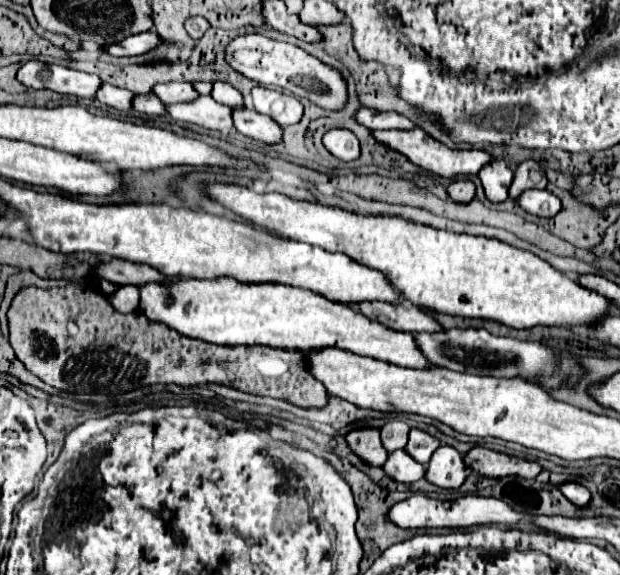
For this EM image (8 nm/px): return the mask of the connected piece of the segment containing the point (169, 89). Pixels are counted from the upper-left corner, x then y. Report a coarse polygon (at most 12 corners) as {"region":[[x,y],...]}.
{"region":[[188,82],[154,86],[164,104],[196,100],[200,94]]}

